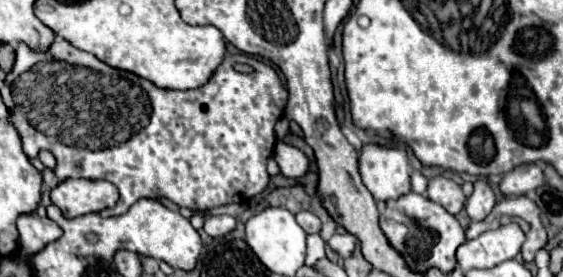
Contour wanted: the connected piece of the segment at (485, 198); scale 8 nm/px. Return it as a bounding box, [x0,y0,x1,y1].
[466,180,496,220]

